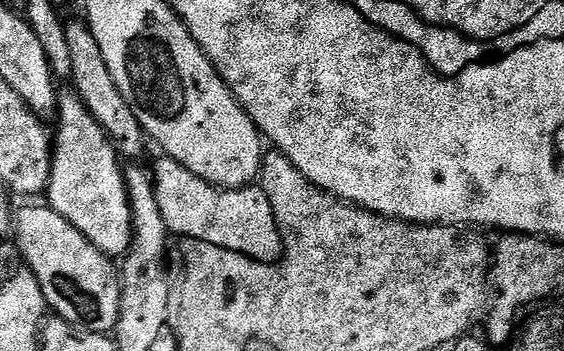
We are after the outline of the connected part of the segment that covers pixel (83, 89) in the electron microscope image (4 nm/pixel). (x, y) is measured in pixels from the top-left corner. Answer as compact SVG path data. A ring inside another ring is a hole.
M68 19L64 23L64 28L65 39L69 42L69 54L73 61L69 80L70 83L75 83L72 84L74 92L82 98L89 114L93 114L95 121L105 130L120 157L124 161L138 161L147 144L149 145L149 140L141 122L137 122L137 114L133 114L133 106L129 106L125 94L117 90L117 82L113 82L113 74L109 74L109 66L105 62L105 57L101 55L101 45L97 38L93 38L86 19Z

